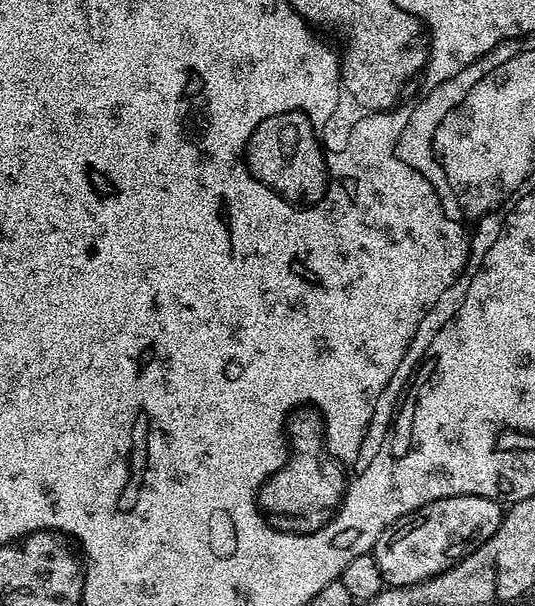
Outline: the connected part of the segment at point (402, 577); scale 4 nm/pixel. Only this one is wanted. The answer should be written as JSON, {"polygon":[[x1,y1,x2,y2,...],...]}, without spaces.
{"polygon":[[458,495,426,503,418,511,398,519,382,531,374,550,385,586,417,585,446,572,498,531,501,516,501,502,493,498]]}

